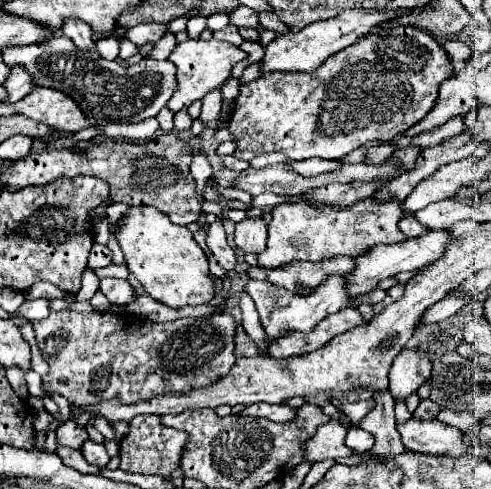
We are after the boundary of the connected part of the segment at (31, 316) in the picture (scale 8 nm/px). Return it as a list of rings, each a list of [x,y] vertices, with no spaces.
[[[35,299],[35,301],[23,301],[23,305],[15,311],[15,315],[25,317],[27,321],[39,321],[49,315],[49,299]]]

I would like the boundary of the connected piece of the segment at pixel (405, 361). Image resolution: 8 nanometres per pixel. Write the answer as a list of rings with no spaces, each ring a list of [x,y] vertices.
[[[403,349],[391,365],[389,371],[389,391],[395,399],[405,399],[407,395],[415,393],[417,387],[429,379],[431,375],[431,361],[425,351],[419,349]]]

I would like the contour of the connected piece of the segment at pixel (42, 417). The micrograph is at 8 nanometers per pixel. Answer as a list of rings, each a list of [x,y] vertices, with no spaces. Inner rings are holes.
[[[41,409],[39,413],[35,413],[35,419],[33,419],[33,427],[35,427],[35,431],[37,433],[49,433],[49,425],[53,425],[53,419],[51,419],[51,415],[45,411],[45,409]]]

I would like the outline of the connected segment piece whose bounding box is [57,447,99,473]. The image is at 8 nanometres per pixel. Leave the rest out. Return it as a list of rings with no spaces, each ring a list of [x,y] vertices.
[[[59,447],[57,449],[57,455],[61,457],[61,461],[67,465],[67,467],[73,467],[81,473],[99,473],[99,467],[93,467],[91,463],[85,461],[85,457],[81,455],[81,451],[75,451],[75,449],[67,449],[67,447]]]

